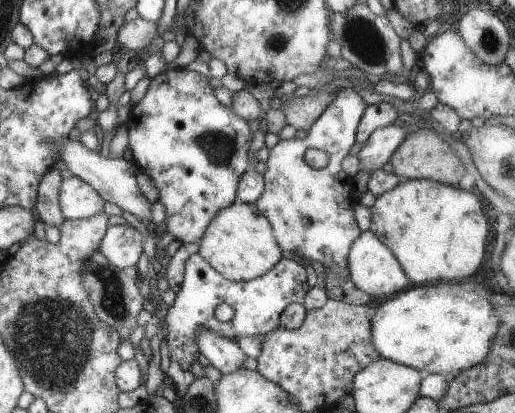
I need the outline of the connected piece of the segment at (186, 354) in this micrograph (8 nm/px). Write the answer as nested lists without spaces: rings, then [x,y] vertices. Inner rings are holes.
[[[199,253],[192,254],[186,260],[180,288],[165,316],[172,360],[176,360],[184,372],[190,370],[190,366],[198,361],[198,355],[202,353],[196,342],[200,330],[212,331],[230,340],[236,340],[238,336],[265,336],[274,332],[279,328],[282,311],[289,304],[303,303],[308,289],[306,270],[293,259],[283,258],[266,274],[251,281],[231,281],[214,270]],[[224,302],[230,304],[235,312],[234,317],[227,322],[218,321],[214,315],[216,306]]]

